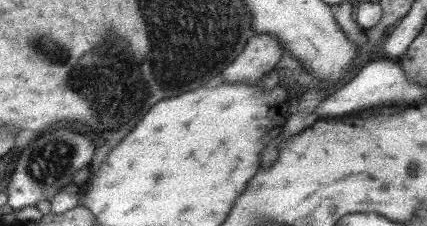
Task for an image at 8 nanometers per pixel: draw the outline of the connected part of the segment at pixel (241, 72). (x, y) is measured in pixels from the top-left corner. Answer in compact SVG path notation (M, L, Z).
M253 34L239 57L223 71L223 81L231 83L261 83L259 78L279 61L282 43L267 34Z

